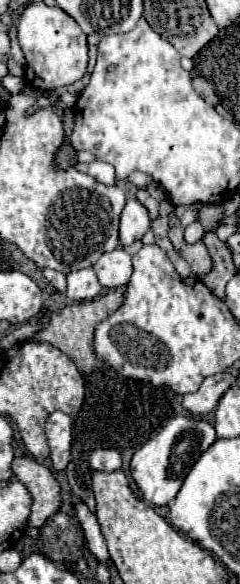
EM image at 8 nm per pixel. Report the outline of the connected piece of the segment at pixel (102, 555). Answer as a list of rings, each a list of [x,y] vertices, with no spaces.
[[[80,503],[76,507],[76,513],[78,513],[78,519],[82,523],[82,529],[84,529],[84,537],[86,537],[86,543],[88,543],[88,549],[90,553],[98,559],[98,561],[106,561],[108,567],[112,565],[110,561],[110,555],[108,555],[108,549],[106,549],[106,541],[104,541],[104,535],[98,527],[98,521],[96,517],[88,511],[88,507],[84,503]]]

